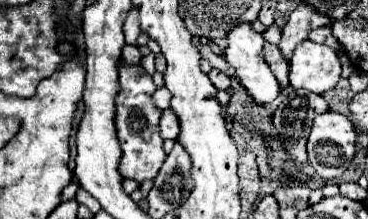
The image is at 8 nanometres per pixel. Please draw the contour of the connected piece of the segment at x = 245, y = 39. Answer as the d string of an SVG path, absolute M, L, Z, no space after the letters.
M239 24L227 34L225 60L237 70L241 84L257 104L269 104L279 96L279 84L263 60L263 36L251 24Z

